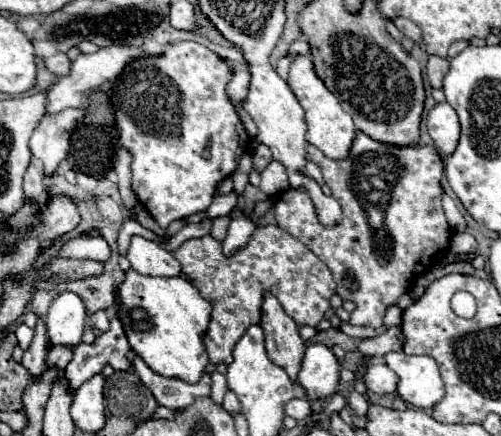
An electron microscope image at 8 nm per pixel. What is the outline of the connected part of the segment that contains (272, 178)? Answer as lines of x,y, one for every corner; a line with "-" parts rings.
270,161
268,167
262,171
262,181
260,181
260,191
266,195
278,195
282,191
288,191
290,183
288,181
288,171
280,161

